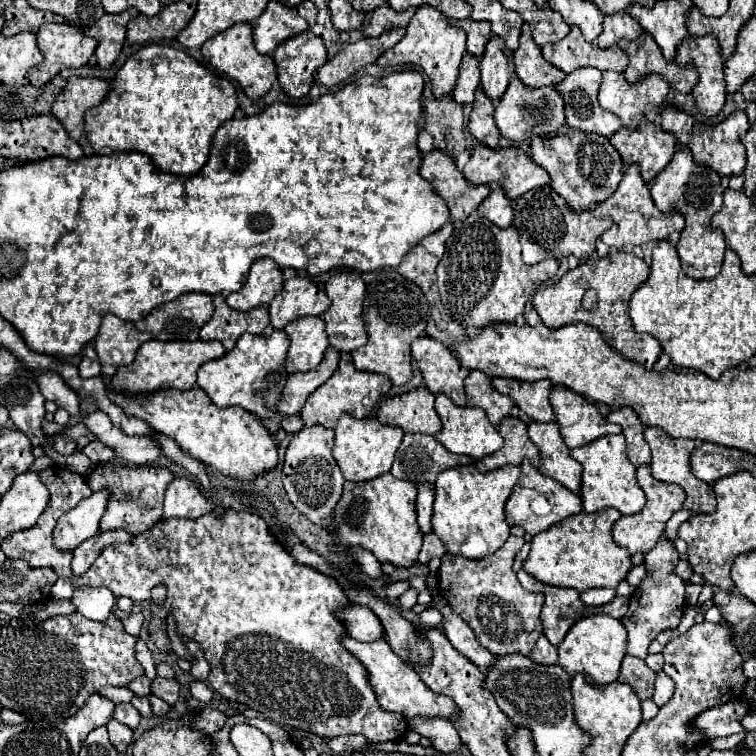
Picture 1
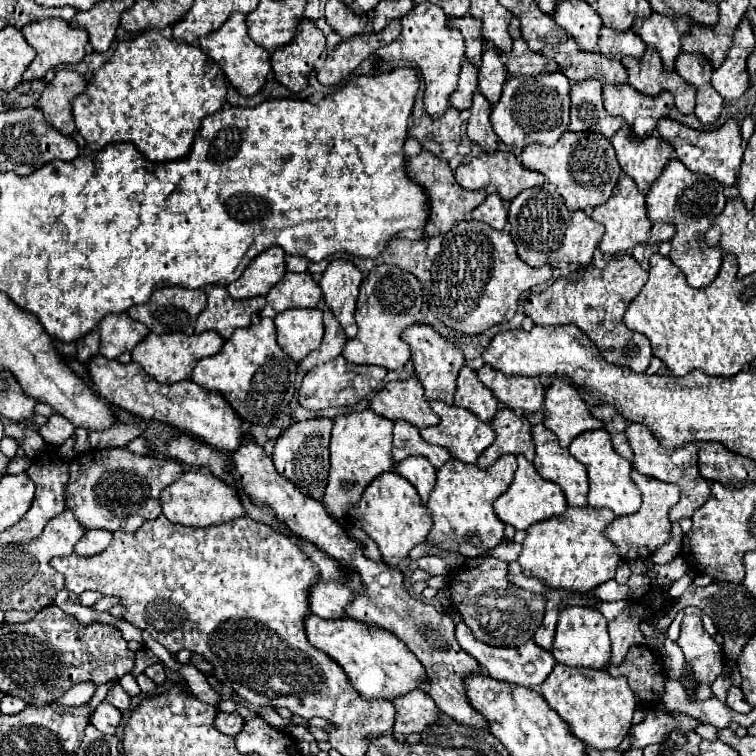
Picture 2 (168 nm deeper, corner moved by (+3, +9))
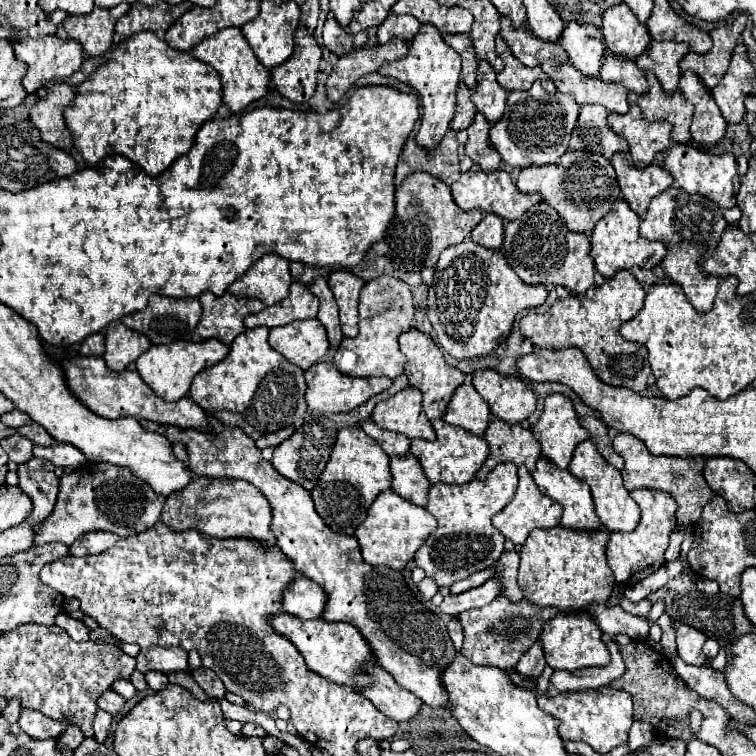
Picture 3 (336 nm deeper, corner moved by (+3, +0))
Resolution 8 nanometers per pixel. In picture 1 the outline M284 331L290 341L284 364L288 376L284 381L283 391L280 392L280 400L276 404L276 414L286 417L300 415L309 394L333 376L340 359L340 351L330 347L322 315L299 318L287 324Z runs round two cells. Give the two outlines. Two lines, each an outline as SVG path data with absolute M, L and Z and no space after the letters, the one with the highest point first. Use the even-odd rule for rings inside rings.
M322 315L299 318L287 324L284 331L290 341L284 364L286 372L295 374L317 368L330 348Z
M330 347L314 370L288 374L284 381L283 391L280 392L280 400L276 404L276 414L285 417L300 415L309 394L333 376L339 359L340 351Z

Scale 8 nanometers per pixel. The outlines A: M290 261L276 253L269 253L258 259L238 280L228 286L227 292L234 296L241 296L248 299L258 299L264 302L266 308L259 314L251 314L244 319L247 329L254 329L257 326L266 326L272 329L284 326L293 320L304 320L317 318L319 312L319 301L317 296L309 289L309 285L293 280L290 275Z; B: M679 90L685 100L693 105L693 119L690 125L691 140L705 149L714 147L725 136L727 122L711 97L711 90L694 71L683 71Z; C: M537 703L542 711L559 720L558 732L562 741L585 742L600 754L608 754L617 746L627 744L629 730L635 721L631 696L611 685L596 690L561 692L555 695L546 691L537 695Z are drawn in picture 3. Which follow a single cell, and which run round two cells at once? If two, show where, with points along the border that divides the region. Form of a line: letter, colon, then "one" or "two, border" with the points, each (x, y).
A: two, border (293, 280), (289, 284), (287, 294), (280, 301), (266, 306)
B: one
C: one

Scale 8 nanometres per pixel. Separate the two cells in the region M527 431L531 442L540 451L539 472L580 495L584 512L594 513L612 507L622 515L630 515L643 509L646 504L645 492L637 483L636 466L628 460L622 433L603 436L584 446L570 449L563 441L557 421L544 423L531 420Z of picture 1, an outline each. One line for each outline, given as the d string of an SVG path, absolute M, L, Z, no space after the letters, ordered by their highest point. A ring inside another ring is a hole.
M531 420L527 431L531 442L540 451L539 472L580 495L582 467L572 458L557 421L544 423Z
M607 435L597 438L594 442L589 442L584 446L570 449L572 458L579 462L582 467L582 476L580 480L580 497L584 512L594 513L605 508L615 508L622 515L636 514L640 512L646 504L645 492L640 488L636 480L636 466L631 464L626 454L626 441L624 435Z

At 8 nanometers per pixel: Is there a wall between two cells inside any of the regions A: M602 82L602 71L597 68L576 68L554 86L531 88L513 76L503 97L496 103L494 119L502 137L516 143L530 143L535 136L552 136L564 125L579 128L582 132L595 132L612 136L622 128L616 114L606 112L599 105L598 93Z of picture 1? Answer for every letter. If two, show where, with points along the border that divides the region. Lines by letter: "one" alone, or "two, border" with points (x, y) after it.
A: two, border (553, 87), (558, 91), (563, 100), (566, 124)

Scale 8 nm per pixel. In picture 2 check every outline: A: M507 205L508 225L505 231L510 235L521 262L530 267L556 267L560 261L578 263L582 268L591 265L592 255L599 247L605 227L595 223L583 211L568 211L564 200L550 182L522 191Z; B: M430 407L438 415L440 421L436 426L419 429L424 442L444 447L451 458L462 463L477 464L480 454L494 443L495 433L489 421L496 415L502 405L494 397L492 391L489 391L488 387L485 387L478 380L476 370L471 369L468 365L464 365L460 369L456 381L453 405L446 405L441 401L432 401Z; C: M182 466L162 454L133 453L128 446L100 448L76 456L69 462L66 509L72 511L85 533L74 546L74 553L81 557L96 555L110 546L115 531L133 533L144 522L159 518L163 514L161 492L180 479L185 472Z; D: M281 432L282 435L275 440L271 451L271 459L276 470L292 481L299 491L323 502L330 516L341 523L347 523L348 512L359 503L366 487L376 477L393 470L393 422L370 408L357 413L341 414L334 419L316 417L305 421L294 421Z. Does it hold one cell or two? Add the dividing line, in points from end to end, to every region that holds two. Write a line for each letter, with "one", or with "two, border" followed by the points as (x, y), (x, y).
A: one
B: two, border (453, 405), (466, 408), (478, 418), (488, 422)
C: two, border (85, 530), (100, 528), (113, 533)
D: two, border (333, 419), (328, 443), (329, 468), (323, 490), (323, 501)

